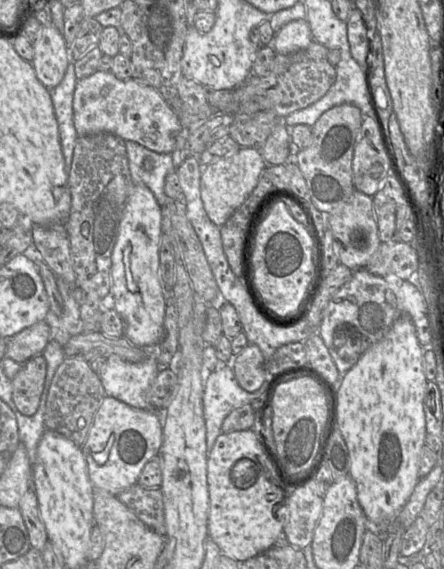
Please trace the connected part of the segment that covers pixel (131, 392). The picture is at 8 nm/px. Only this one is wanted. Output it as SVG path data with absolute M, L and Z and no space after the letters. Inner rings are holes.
M111 355L106 358L98 376L106 396L137 409L155 411L145 400L145 394L158 371L155 356L148 355L138 363L131 363Z

